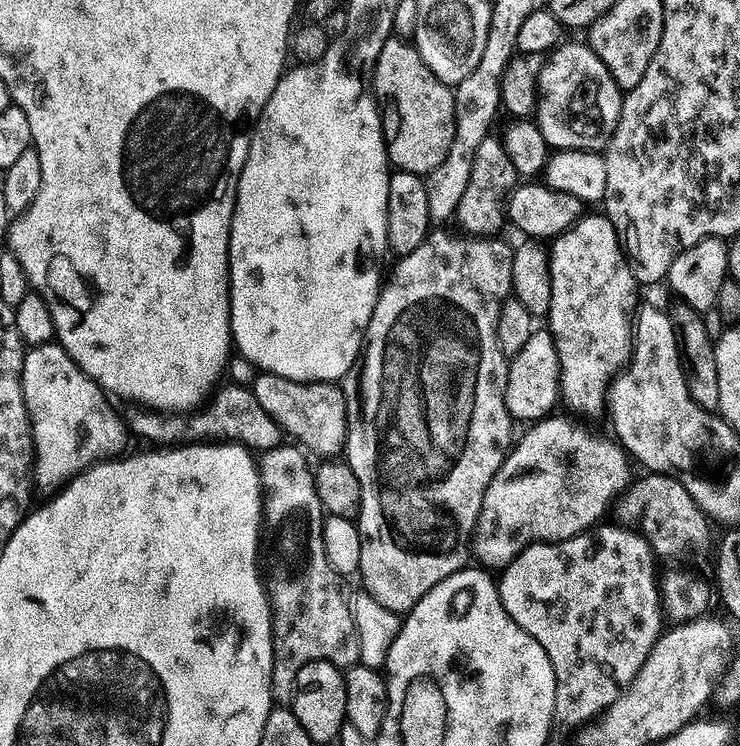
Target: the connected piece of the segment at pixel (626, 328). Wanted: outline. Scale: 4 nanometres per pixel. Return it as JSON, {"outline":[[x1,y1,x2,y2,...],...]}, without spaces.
{"outline":[[585,214,555,237,550,244,548,261,552,289,546,328,552,333,558,350,562,404,577,412,572,413,577,417,604,416,608,391,632,358,632,315,638,308,638,285,632,265,620,247,614,226,603,214]]}

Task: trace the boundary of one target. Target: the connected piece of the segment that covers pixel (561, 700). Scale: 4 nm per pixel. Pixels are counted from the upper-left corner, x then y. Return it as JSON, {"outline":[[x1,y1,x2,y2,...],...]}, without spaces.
{"outline":[[599,528,554,544,532,544,515,556,498,576,506,614,546,650,546,658,550,658,550,666,554,666,555,719,575,726,595,721,620,697,638,670,642,670,662,631,660,585,648,540,636,530]]}

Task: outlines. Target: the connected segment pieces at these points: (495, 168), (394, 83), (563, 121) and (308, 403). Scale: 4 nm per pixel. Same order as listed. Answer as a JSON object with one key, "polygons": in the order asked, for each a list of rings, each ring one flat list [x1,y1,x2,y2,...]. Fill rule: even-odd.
{"polygons":[[[489,134,478,145,474,153,474,166,470,166,470,183,462,193,462,202,458,202,455,223,460,223,459,231,472,238,492,238,503,224,506,224,506,205,513,188,517,187,518,177,514,170,514,162,506,158,503,139]],[[390,38,382,46,376,59,376,69,372,72,372,91,382,109,382,123,384,126,384,145,388,148,388,162,393,169,402,172,413,172,424,176,446,154,450,154,450,142,454,142,454,92,449,85,443,84,432,73,430,66,421,58,415,43,407,40]],[[564,42,547,53,542,66,542,74,536,87,534,122,542,132,542,138,546,138,549,149,603,150,608,147,608,139,614,134,614,126,618,126,621,99,622,90,614,82,610,70,606,70,602,58,598,58,598,54,594,54,594,50,587,43]],[[259,373,257,377,252,382,255,397,285,435,290,434,296,438,301,447,311,455,320,456,318,458,334,458,343,451,348,423,345,422,344,392,337,383,298,383,296,380,268,373]]]}

